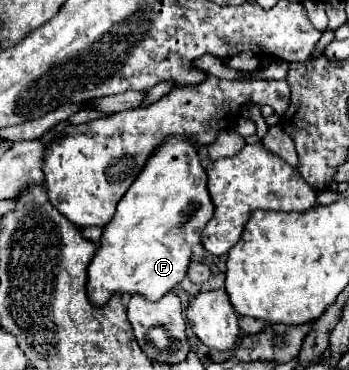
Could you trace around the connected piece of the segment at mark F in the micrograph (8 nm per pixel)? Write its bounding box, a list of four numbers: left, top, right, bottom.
[86,139,214,307]

